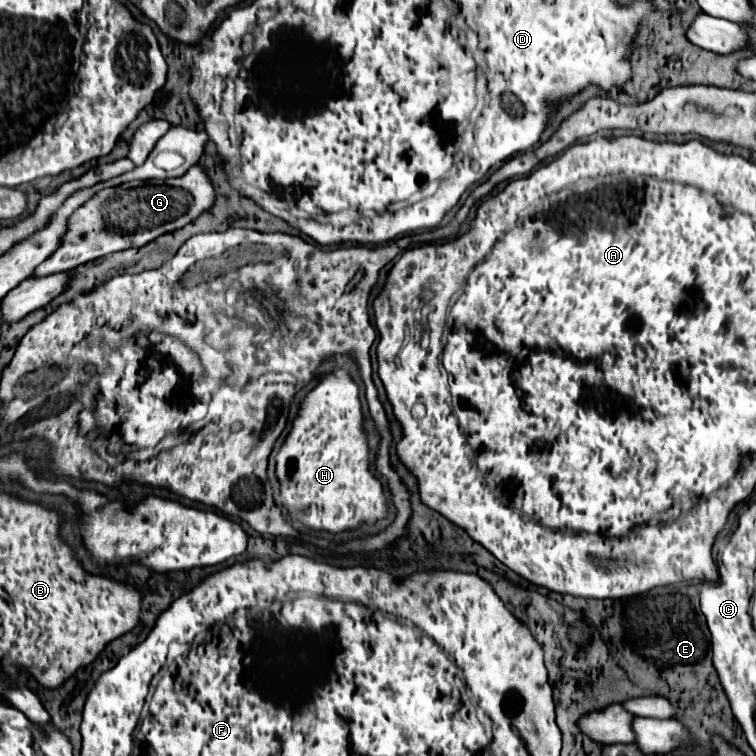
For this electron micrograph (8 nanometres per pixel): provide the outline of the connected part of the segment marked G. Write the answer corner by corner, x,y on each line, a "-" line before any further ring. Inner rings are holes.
192,166
184,176
170,180
150,180
136,188
120,184
102,188
86,204
72,212
58,248
34,270
34,276
50,276
72,270
106,254
144,246
166,232
174,232
192,222
204,208
214,204
214,188
200,166

